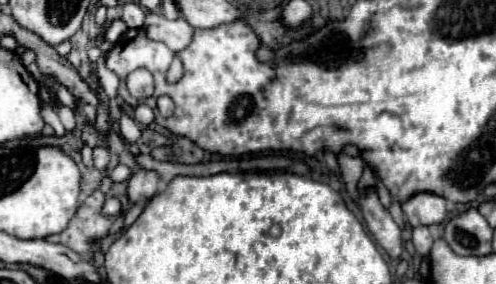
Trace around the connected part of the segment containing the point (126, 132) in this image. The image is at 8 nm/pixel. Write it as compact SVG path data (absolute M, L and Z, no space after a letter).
M122 112L122 118L118 120L118 126L120 126L120 134L122 134L122 138L126 142L134 144L134 142L140 140L140 124L136 124L134 120L130 120L126 112Z

